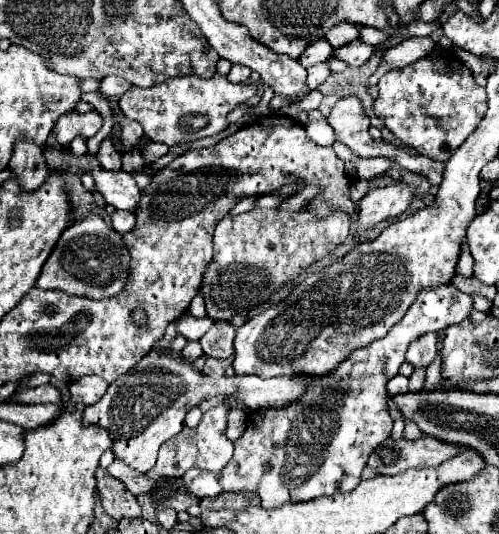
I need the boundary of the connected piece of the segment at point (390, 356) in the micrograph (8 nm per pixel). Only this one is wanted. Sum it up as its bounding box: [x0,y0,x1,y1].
[182,283,474,507]

